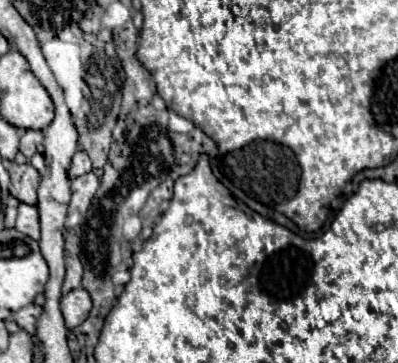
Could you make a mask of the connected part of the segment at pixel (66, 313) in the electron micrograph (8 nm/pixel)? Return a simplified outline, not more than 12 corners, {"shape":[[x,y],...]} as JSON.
{"shape":[[84,288],[68,292],[60,310],[68,330],[80,326],[92,310]]}

